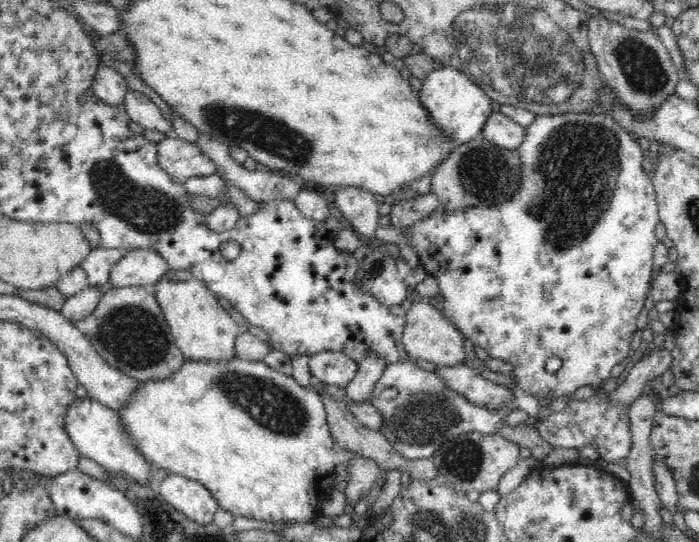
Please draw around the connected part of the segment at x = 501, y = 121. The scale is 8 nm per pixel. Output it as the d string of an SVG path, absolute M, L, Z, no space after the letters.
M494 112L486 122L482 135L490 142L514 151L524 142L526 128L513 122L508 116L500 112Z

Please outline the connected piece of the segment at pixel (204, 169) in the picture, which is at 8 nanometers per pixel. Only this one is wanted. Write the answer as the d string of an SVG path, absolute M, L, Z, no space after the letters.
M166 137L157 143L156 149L158 165L170 174L175 182L185 184L196 176L219 173L218 165L204 155L197 142Z

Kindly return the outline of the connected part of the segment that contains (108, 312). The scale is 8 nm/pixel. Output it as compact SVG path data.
M141 286L113 287L103 293L98 301L98 306L90 316L74 324L75 328L82 331L86 338L91 340L96 352L115 369L135 378L142 380L166 380L180 370L186 362L184 353L176 345L176 339L172 335L171 327L167 324L164 311L160 308L155 293Z

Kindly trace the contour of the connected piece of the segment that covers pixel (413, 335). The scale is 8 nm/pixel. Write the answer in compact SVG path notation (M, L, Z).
M427 300L412 303L407 310L403 345L412 361L428 360L438 367L456 366L467 362L462 333L442 311L436 309Z

